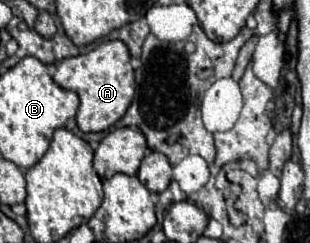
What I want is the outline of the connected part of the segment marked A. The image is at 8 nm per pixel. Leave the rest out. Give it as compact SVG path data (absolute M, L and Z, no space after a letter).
M118 40L102 42L100 46L96 46L88 54L80 54L80 56L74 56L74 58L64 58L62 62L56 64L54 82L58 86L66 88L66 90L74 90L80 96L80 108L78 108L78 114L76 114L76 122L78 122L78 128L82 132L104 132L110 126L114 126L124 116L124 112L128 110L136 91L134 70L130 66L130 52L126 50L126 44L118 42Z

